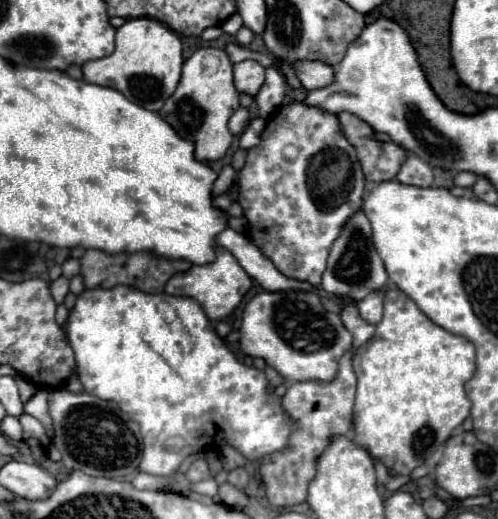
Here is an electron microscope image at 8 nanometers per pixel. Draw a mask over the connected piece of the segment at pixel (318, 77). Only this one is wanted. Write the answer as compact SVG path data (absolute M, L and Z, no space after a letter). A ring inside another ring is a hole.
M299 60L293 64L295 74L299 78L299 82L307 88L307 90L315 90L315 88L323 88L327 84L333 82L335 74L333 68L323 64L323 62L313 62L313 60Z

